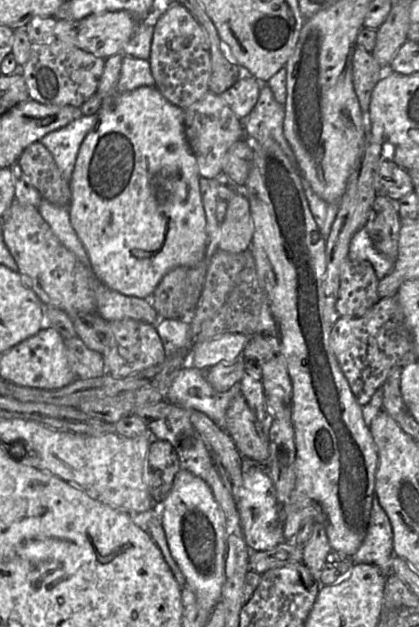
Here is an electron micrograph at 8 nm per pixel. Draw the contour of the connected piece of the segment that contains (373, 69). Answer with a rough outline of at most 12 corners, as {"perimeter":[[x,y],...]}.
{"perimeter":[[358,45],[352,77],[361,110],[367,115],[382,66]]}

